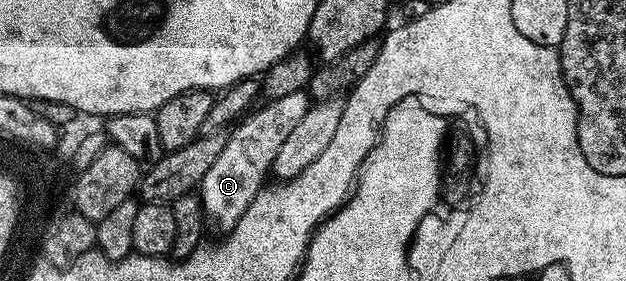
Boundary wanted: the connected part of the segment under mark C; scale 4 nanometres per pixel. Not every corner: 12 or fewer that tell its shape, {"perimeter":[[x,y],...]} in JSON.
{"perimeter":[[307,92],[269,100],[227,136],[198,186],[204,215],[232,229],[302,123]]}

